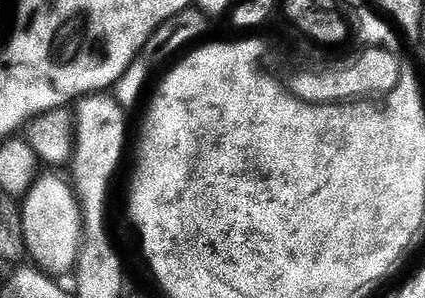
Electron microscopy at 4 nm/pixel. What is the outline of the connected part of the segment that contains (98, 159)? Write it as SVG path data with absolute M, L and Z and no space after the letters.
M108 92L87 95L77 106L78 110L75 109L74 112L77 146L72 159L72 184L79 206L83 210L84 235L80 255L84 258L106 258L106 250L112 250L110 258L119 258L119 251L104 230L104 208L108 181L115 174L124 152L127 111L117 97Z

